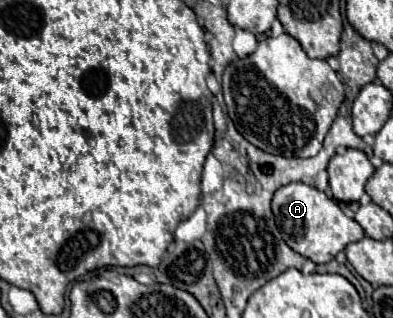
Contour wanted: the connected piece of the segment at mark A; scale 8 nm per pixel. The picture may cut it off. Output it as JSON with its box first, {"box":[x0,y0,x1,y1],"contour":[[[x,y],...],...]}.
{"box":[272,182,364,264],"contour":[[[292,182],[292,184],[282,186],[274,194],[272,212],[274,212],[276,226],[282,232],[284,242],[292,250],[302,254],[304,258],[310,258],[316,264],[330,262],[348,244],[364,238],[364,230],[360,228],[360,224],[348,218],[332,198],[328,198],[324,192],[312,186],[306,186],[302,182]]]}

